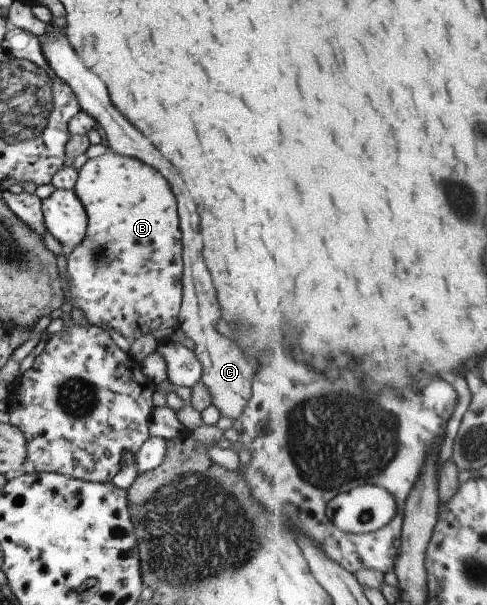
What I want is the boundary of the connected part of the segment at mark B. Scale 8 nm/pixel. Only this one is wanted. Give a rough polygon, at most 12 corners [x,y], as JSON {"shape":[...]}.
{"shape":[[107,150],[86,212],[65,308],[168,341],[183,269],[168,182]]}

